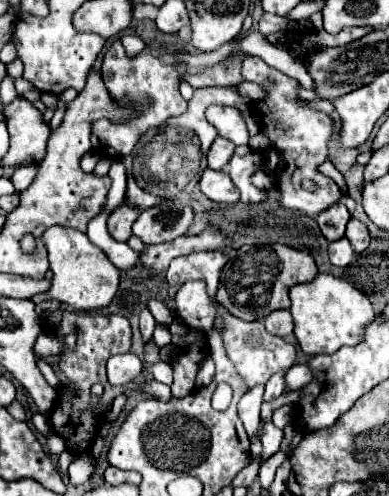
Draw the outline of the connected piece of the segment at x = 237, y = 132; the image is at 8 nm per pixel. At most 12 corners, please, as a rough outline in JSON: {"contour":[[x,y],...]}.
{"contour":[[211,105],[207,121],[235,145],[249,133],[237,107]]}

